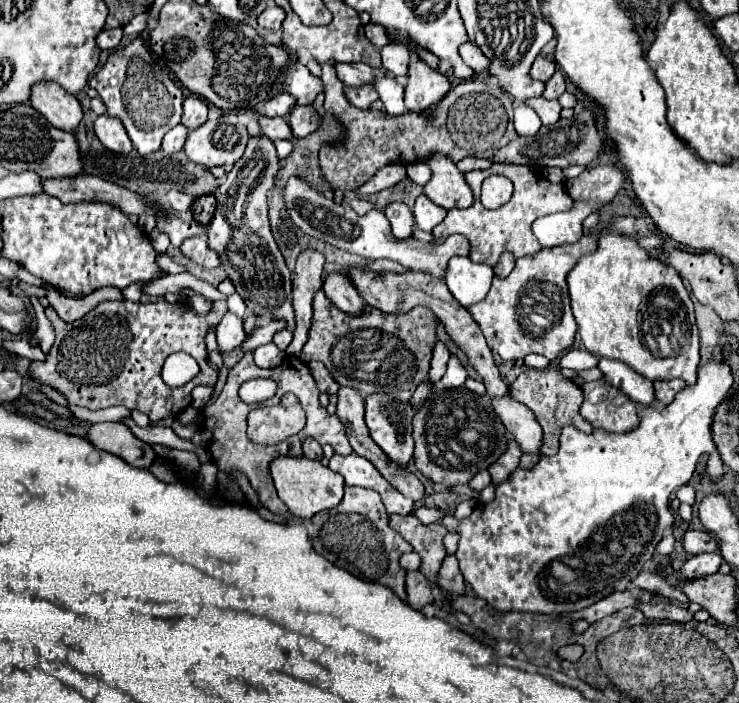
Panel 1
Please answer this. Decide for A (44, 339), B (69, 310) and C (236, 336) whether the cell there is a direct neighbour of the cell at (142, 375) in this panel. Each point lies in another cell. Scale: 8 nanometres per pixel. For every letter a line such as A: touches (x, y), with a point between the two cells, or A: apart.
A: touches (53, 329)
B: touches (83, 316)
C: touches (220, 319)

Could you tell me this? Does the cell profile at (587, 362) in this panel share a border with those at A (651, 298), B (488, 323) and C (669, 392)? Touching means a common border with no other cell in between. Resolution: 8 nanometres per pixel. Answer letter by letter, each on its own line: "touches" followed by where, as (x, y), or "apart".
A: touches (590, 353)
B: touches (565, 352)
C: apart

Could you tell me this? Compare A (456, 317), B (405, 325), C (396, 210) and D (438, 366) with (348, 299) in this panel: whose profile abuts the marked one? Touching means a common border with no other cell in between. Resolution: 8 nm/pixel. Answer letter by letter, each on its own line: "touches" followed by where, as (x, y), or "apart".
A: touches (353, 286)
B: touches (339, 308)
C: apart
D: apart

